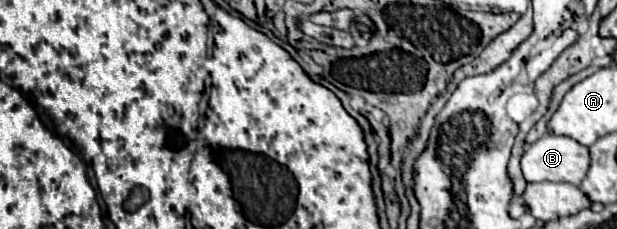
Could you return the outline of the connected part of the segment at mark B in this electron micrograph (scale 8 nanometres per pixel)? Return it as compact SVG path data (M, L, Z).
M544 135L532 143L522 157L522 173L526 181L566 181L580 185L590 169L590 149L572 137L564 135Z

